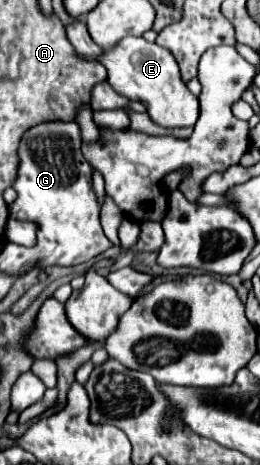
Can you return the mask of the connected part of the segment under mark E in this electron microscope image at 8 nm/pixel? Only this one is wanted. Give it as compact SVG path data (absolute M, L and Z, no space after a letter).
M124 37L118 45L114 45L114 49L102 51L102 57L82 57L82 55L78 55L78 57L86 59L86 61L102 63L108 69L108 83L112 85L112 89L118 95L122 95L122 97L126 97L130 101L144 103L148 107L150 119L156 125L162 125L162 127L194 127L194 123L198 119L198 97L188 91L188 87L180 79L176 59L164 47L160 47L156 43L150 43L146 39L142 39L142 37Z

